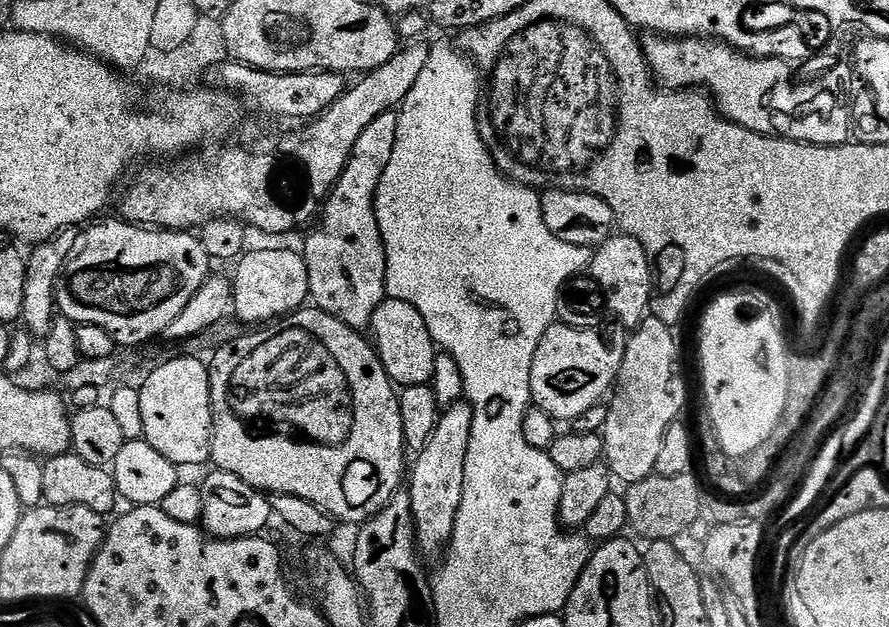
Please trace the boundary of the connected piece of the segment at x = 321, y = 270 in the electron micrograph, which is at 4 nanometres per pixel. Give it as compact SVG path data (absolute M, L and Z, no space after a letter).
M395 111L382 113L362 130L345 169L323 203L320 226L303 241L309 297L315 307L357 330L371 325L374 311L387 297L385 244L378 227L376 196L394 154L397 118Z

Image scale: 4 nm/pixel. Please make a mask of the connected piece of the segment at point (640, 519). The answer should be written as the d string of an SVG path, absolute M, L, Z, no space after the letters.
M689 474L678 478L662 478L658 475L647 476L642 482L627 485L623 493L628 515L628 528L636 531L644 542L653 540L675 541L691 529L695 520L701 519L700 484L695 475Z

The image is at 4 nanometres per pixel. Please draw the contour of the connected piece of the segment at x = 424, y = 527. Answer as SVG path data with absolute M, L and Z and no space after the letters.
M461 402L443 409L434 434L430 434L430 442L426 442L426 446L413 459L416 460L413 464L411 461L406 491L412 503L416 546L425 557L435 552L443 553L452 538L454 518L458 518L458 506L462 506L466 482L466 450L470 450L473 422L471 403Z

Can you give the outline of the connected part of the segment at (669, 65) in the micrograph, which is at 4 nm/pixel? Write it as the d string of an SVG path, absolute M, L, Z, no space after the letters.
M656 36L645 41L645 56L653 77L673 90L707 90L714 97L721 117L733 120L746 130L767 133L768 99L772 96L770 81L782 59L755 57L739 52L723 41L711 38L669 38Z

